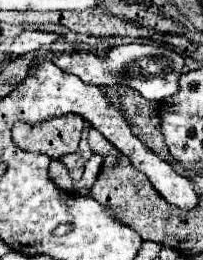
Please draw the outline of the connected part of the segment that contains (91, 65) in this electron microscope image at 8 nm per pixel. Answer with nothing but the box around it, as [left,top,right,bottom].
[52,43,184,101]

